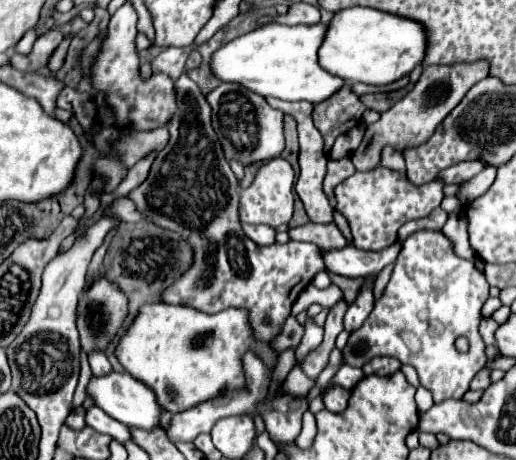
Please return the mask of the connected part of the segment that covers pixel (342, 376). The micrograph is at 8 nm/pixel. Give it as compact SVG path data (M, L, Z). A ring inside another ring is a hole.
M342 365L340 371L334 375L334 379L330 381L328 385L339 385L344 389L351 391L357 385L357 383L364 377L362 369L356 369L356 367L348 367L348 365Z

